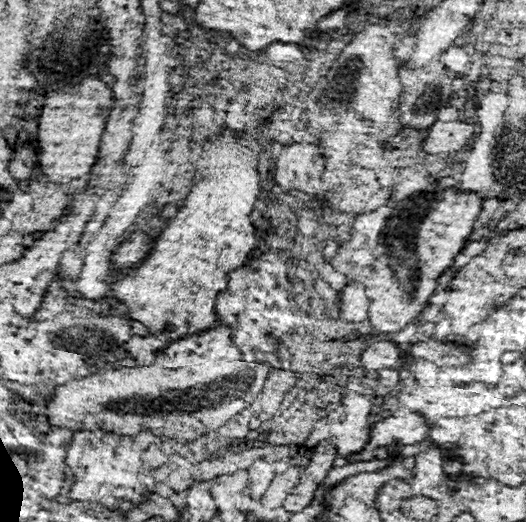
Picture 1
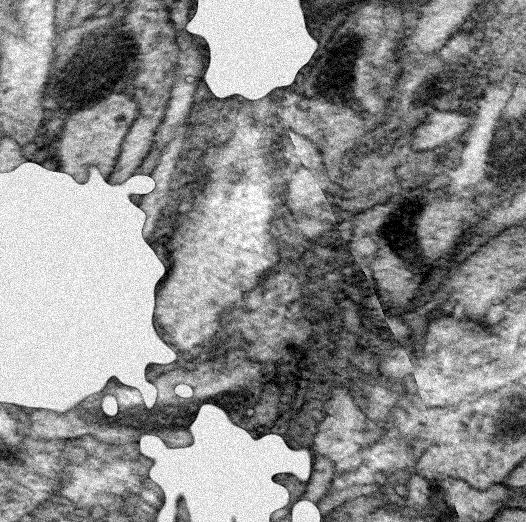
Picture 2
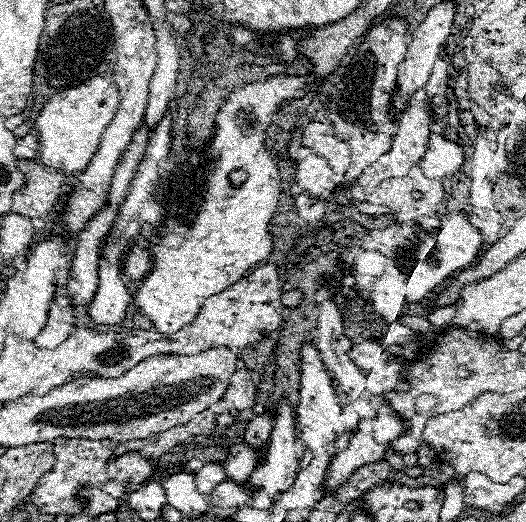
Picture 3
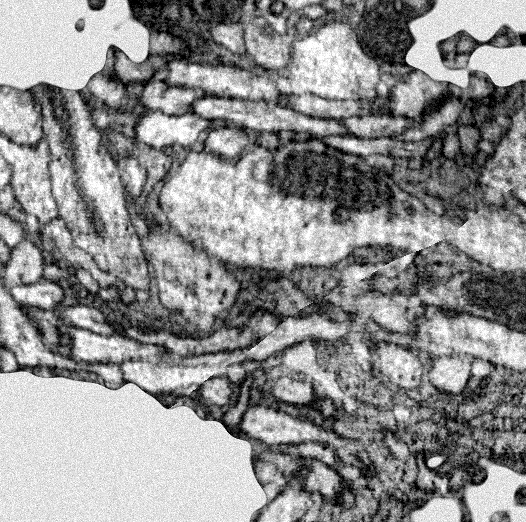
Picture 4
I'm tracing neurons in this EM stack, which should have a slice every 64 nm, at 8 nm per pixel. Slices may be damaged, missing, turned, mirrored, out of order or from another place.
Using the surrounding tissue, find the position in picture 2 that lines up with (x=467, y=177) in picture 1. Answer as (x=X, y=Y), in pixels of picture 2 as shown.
(x=460, y=174)

